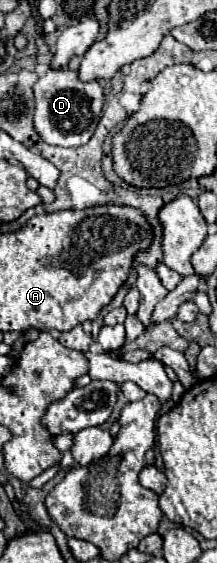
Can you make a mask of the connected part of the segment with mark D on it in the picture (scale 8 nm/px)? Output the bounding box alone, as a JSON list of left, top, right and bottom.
[34,69,104,147]

